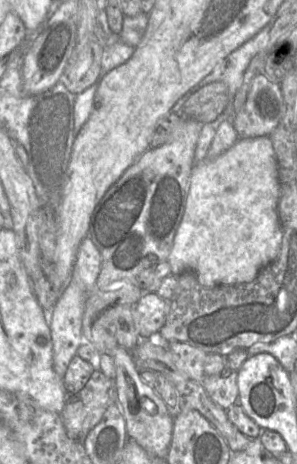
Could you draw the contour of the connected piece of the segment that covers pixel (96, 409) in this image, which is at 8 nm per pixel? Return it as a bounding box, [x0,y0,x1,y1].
[60,370,115,442]

